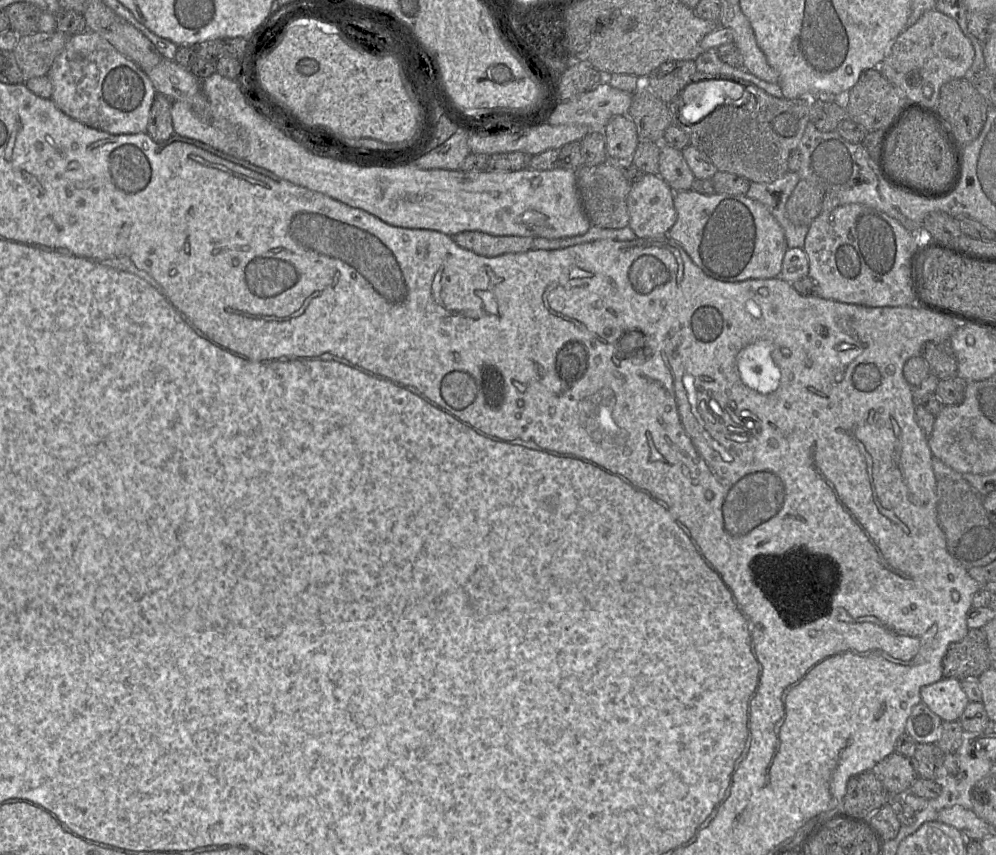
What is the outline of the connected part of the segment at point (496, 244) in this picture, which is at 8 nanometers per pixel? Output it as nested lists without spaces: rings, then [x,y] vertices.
[[[464,231],[451,237],[459,246],[485,257],[527,252],[534,242],[532,237],[495,236],[480,231]]]

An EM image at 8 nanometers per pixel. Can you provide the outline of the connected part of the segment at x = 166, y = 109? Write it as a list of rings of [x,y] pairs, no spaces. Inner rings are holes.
[[[156,93],[148,118],[146,133],[156,142],[166,142],[173,134],[171,119],[172,100]]]

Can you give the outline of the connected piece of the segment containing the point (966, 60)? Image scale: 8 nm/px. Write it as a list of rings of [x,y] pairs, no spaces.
[[[930,10],[901,32],[878,68],[908,98],[909,102],[903,106],[904,109],[917,109],[939,116],[936,108],[942,85],[968,77],[973,61],[973,45],[958,23],[937,10]]]

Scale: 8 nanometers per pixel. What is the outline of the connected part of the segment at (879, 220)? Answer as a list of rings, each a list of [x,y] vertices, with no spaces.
[[[838,205],[830,212],[821,212],[809,225],[803,250],[809,274],[819,296],[843,303],[869,307],[913,306],[910,268],[911,255],[918,244],[913,235],[897,220],[867,205]]]

